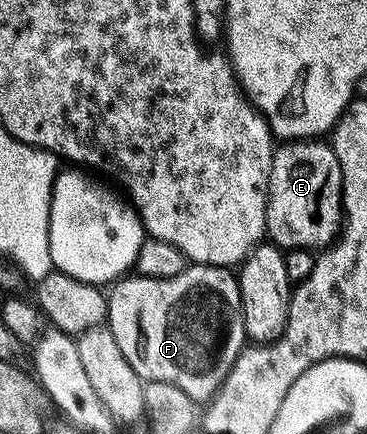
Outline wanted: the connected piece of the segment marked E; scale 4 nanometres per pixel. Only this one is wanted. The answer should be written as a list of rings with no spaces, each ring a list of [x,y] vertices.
[[[325,139],[287,141],[278,144],[271,159],[271,175],[265,208],[268,240],[282,251],[329,248],[343,224],[341,168],[332,144]]]

